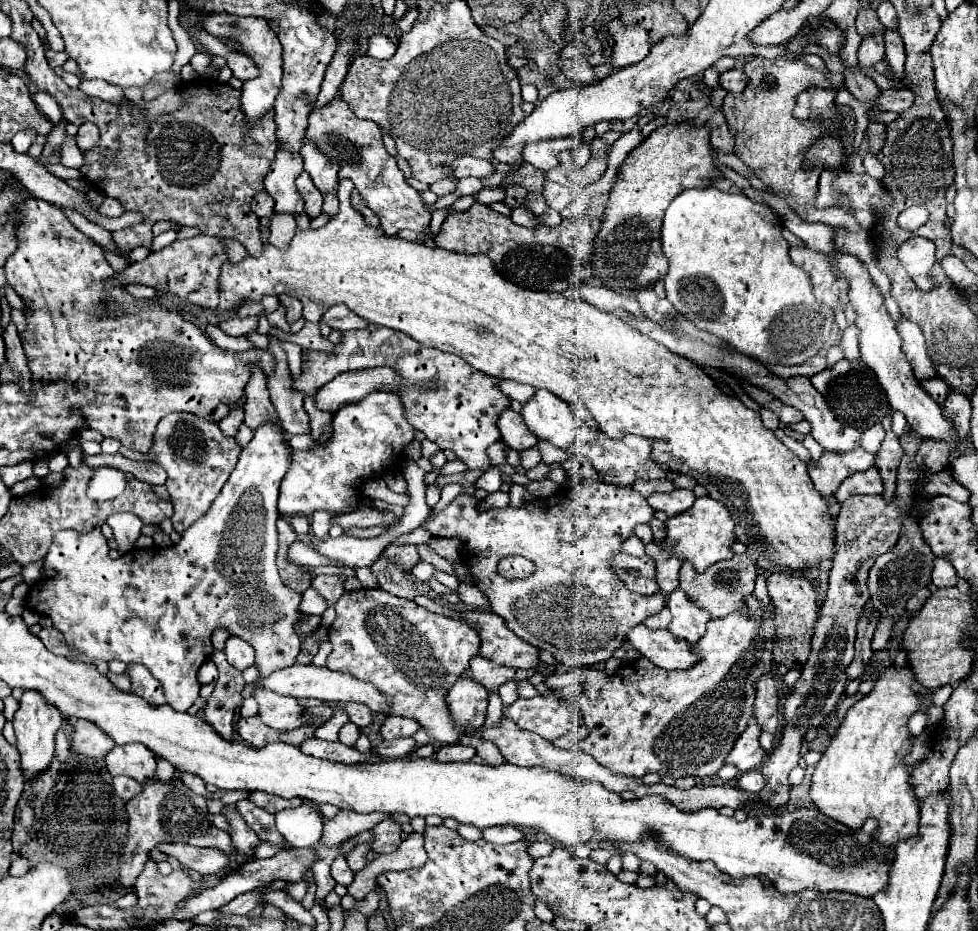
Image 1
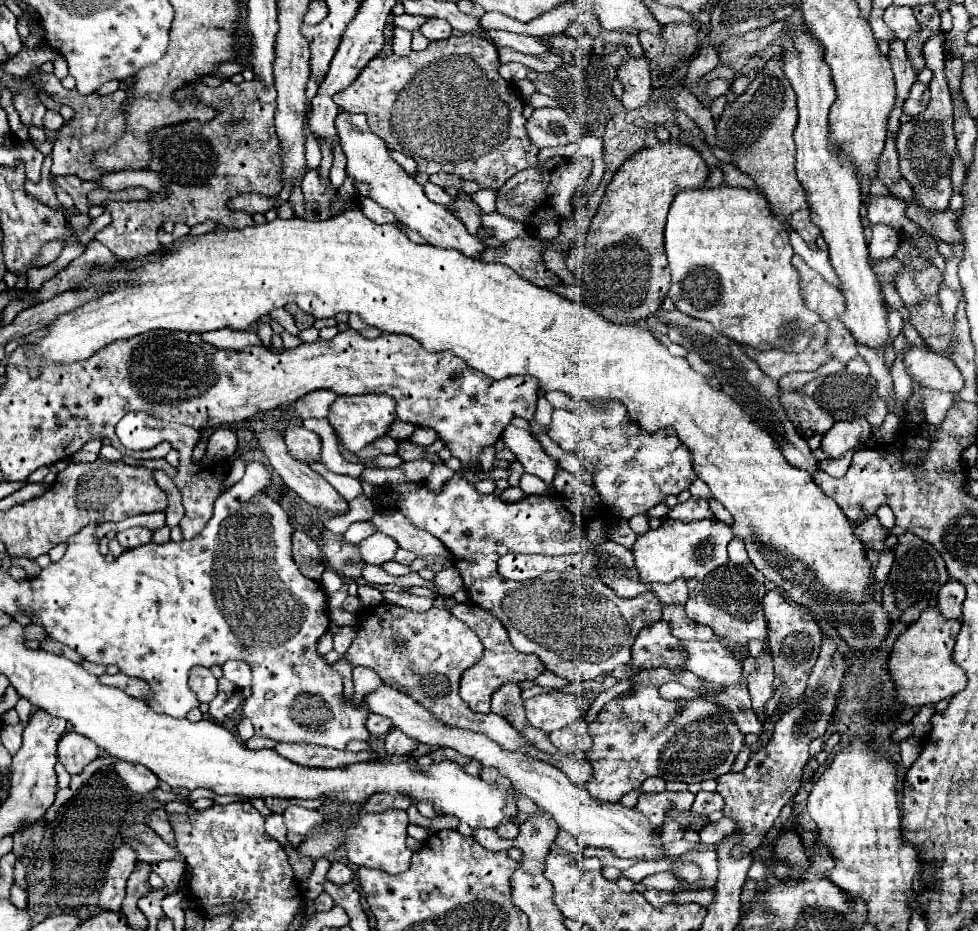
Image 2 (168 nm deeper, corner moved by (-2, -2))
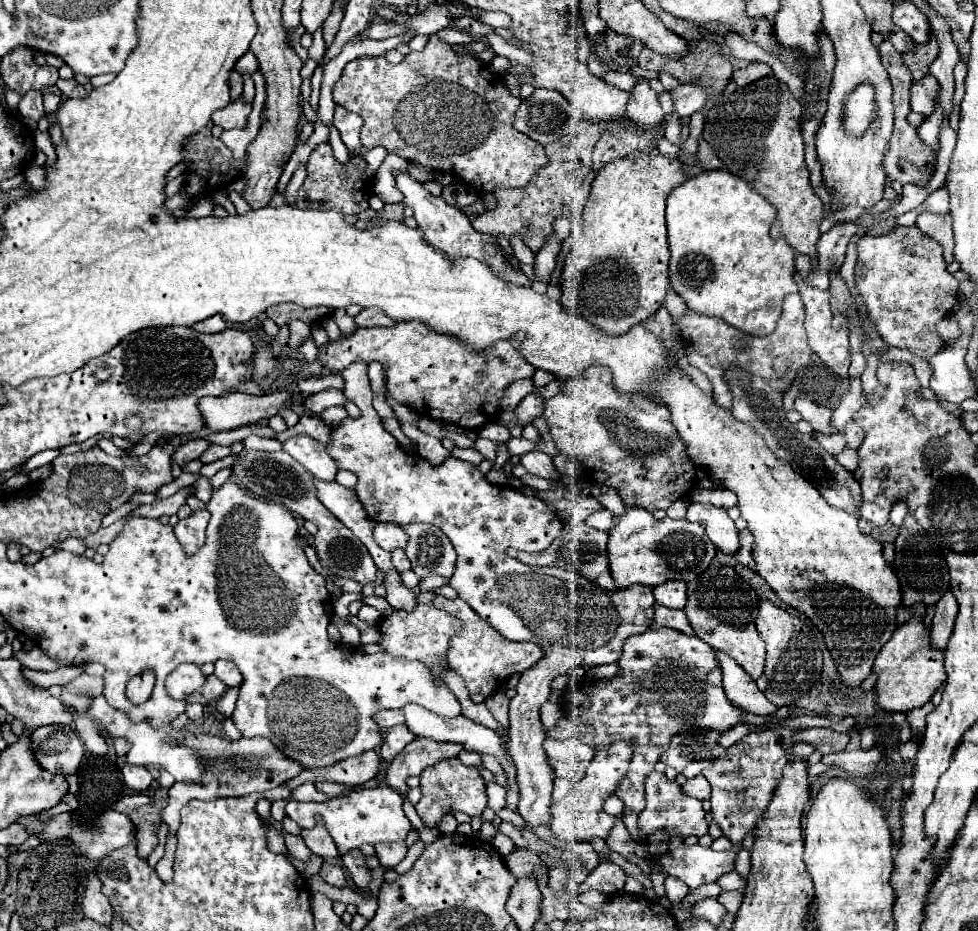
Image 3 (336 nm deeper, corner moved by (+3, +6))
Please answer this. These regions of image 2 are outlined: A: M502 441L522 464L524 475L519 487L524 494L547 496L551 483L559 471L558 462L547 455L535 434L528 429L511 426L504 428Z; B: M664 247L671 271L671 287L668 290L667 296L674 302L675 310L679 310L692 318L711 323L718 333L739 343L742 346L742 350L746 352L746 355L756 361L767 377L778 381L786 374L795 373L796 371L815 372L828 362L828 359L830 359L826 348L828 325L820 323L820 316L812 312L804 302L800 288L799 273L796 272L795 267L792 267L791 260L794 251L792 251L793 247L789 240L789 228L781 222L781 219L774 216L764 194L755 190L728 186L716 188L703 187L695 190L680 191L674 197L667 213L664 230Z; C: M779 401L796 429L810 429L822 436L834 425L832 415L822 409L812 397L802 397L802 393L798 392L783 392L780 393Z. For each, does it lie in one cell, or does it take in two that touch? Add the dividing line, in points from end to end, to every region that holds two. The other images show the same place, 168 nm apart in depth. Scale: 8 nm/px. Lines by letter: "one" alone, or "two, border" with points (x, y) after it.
A: two, border (526, 473), (533, 474), (550, 485)
B: two, border (819, 323), (811, 329), (812, 338), (801, 351), (776, 347), (760, 350), (742, 346)
C: one

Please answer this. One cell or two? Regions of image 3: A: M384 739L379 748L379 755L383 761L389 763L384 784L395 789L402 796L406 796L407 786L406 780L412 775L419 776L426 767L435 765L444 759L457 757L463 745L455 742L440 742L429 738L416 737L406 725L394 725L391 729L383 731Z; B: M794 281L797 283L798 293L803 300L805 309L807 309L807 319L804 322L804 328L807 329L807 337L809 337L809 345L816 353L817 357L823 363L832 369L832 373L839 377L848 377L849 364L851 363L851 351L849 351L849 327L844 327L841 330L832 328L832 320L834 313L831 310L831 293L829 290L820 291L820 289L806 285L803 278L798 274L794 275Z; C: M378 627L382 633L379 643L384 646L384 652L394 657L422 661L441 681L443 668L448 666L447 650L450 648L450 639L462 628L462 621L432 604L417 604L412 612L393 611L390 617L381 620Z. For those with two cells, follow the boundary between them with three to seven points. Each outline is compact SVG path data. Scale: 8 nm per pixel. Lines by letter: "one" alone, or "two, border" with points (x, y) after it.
A: two, border (416, 738), (411, 740), (390, 763)
B: one
C: one

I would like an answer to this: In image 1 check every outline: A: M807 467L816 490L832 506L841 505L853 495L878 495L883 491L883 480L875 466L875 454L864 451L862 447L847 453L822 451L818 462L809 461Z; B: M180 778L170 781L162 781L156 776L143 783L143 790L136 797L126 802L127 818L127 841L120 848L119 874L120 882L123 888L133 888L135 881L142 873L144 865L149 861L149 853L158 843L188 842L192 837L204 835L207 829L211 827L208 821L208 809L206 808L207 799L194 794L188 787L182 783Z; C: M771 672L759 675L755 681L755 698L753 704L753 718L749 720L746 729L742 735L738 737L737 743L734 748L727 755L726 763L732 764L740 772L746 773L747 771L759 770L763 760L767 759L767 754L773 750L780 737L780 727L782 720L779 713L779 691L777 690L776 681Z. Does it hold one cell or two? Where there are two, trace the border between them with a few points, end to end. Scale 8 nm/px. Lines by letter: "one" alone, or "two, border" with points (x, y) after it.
A: two, border (874, 466), (846, 476), (833, 493), (835, 504)
B: one
C: two, border (753, 717), (759, 726), (758, 742), (767, 753)

